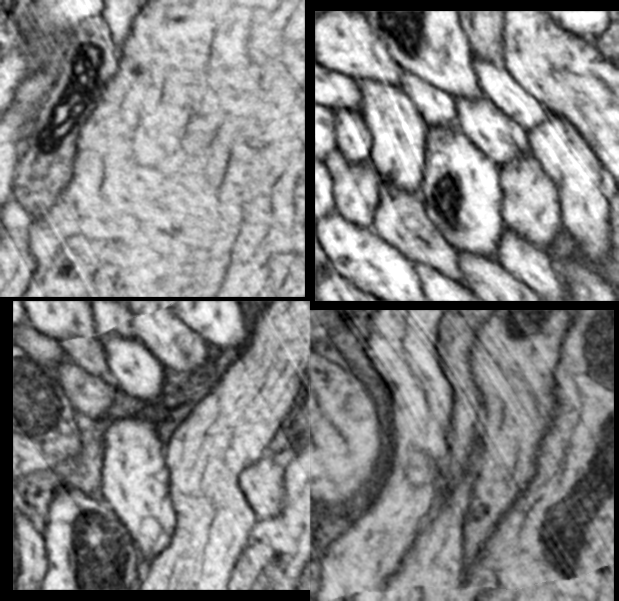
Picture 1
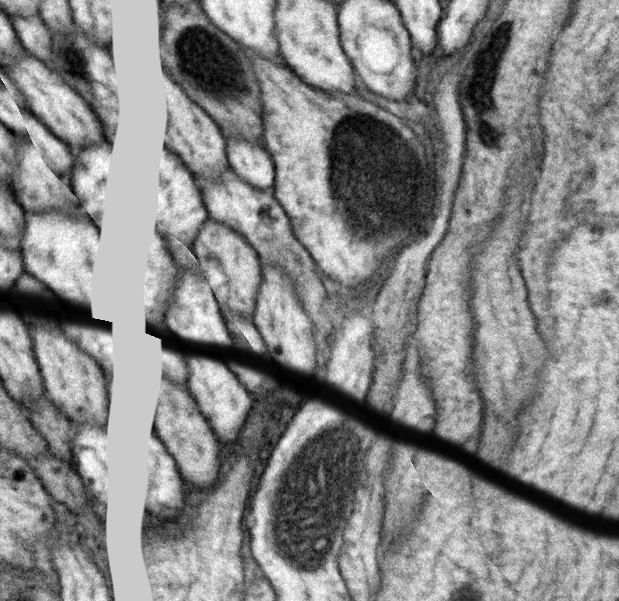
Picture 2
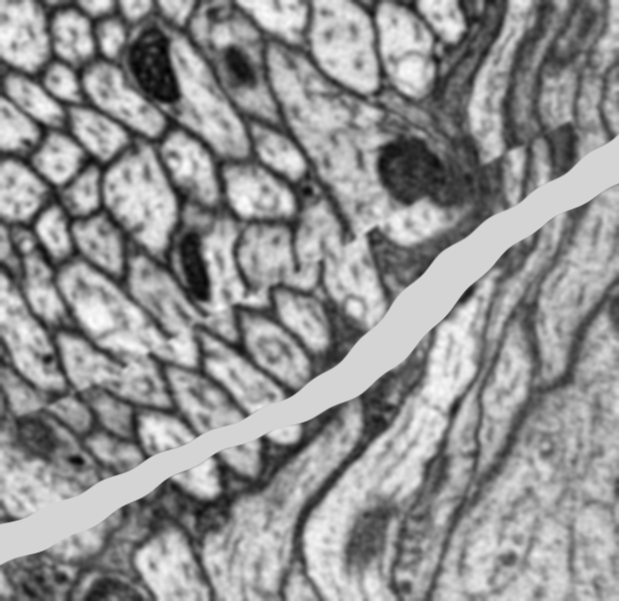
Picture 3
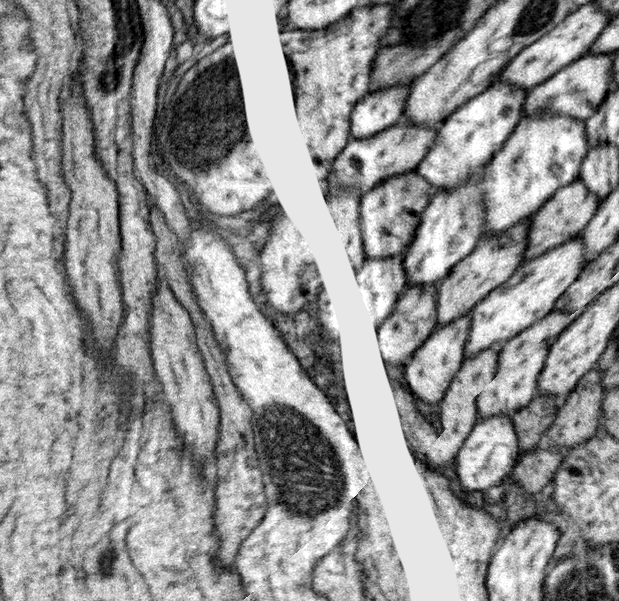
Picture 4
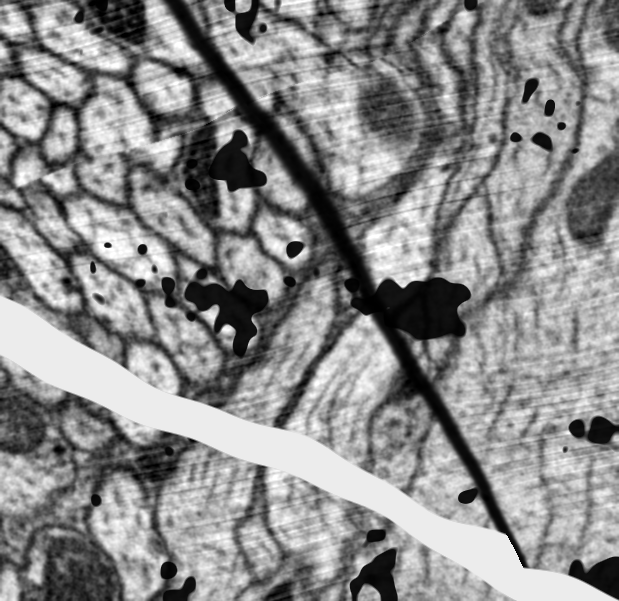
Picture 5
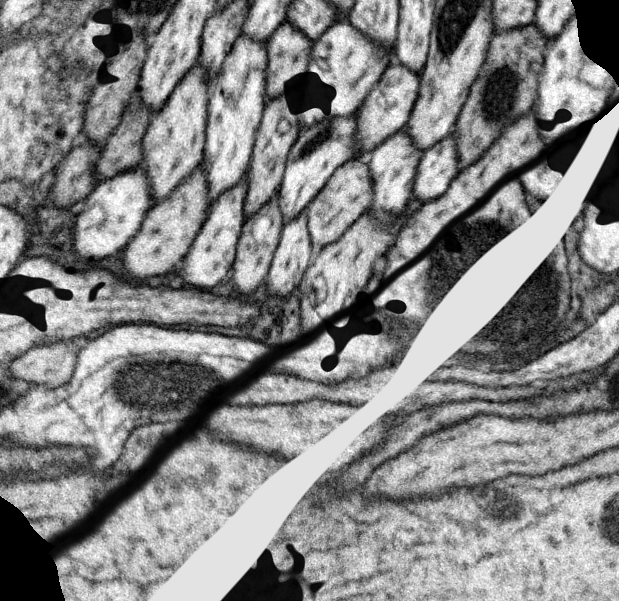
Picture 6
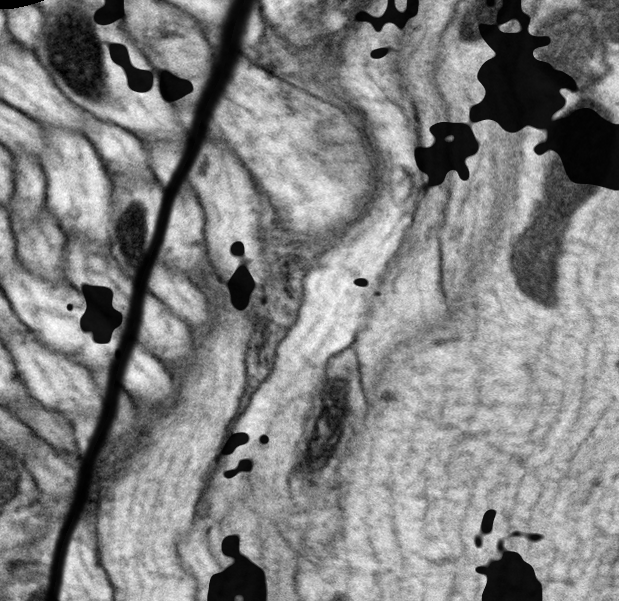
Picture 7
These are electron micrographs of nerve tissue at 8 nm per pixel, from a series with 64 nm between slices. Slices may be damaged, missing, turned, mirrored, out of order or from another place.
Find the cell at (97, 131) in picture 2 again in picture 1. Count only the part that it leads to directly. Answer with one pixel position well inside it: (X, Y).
(344, 41)

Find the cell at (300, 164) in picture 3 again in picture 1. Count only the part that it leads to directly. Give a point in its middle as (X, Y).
(499, 84)

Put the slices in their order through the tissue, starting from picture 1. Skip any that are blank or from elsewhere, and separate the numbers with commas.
1, 7, 5, 3, 6, 4, 2

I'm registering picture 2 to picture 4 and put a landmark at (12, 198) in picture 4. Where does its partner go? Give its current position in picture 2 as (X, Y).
(580, 260)

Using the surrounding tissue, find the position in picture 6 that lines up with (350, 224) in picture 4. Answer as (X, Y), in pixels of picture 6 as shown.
(338, 253)

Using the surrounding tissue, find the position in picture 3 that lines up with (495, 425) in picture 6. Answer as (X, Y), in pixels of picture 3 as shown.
(557, 282)

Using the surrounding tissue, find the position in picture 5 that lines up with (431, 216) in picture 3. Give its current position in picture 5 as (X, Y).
(388, 167)

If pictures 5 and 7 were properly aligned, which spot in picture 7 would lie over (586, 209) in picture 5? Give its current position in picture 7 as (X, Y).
(532, 269)

